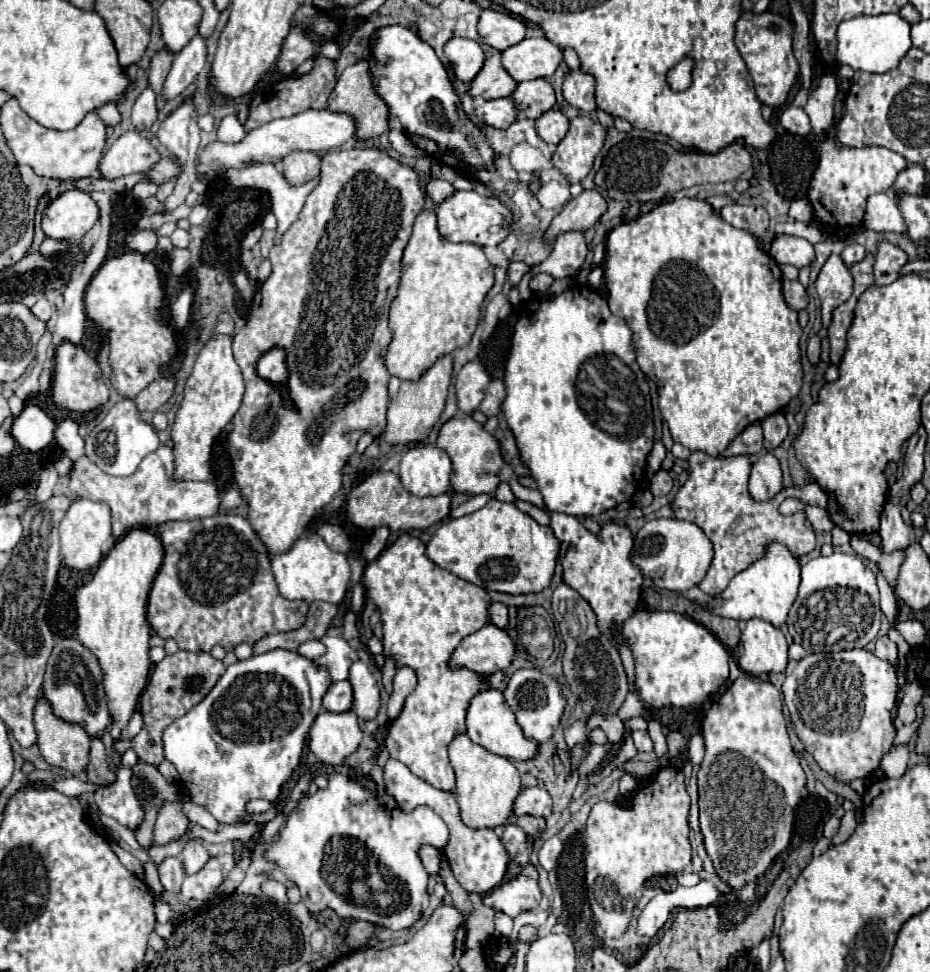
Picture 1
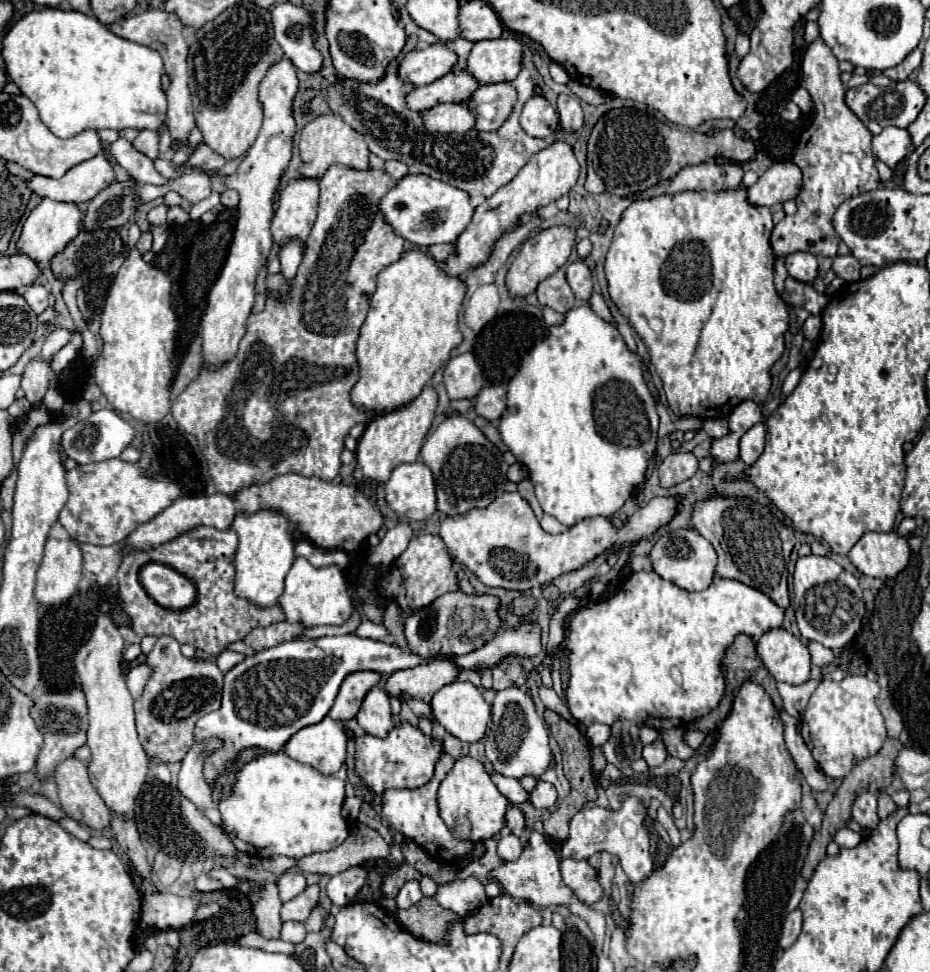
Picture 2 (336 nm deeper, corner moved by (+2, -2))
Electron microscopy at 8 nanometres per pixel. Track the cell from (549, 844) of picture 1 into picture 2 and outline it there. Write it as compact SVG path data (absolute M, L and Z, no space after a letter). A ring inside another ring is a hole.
M634 797L626 799L620 811L606 811L602 807L588 807L584 811L578 811L570 821L570 835L562 843L560 855L570 859L588 859L596 851L610 851L618 855L622 869L630 877L630 881L640 883L654 869L652 859L648 855L648 847L650 847L648 833L642 827L644 817L646 817L646 809Z

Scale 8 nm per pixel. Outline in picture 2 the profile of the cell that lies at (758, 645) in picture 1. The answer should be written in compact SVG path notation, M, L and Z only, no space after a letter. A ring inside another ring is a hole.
M782 627L766 631L756 641L756 653L776 681L802 685L810 677L808 649Z

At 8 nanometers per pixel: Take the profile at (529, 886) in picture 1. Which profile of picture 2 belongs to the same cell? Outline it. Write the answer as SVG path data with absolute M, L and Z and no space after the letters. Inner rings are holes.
M532 833L528 839L528 845L524 847L520 859L516 863L500 863L498 867L494 867L490 871L490 879L496 881L506 895L514 897L514 899L522 899L522 901L530 901L530 905L538 905L538 907L552 907L552 905L566 905L570 909L572 915L584 919L588 923L588 927L592 929L598 947L602 947L604 943L604 935L606 935L606 921L604 915L590 909L584 901L580 901L570 887L564 885L562 875L560 875L560 863L556 853L552 851L552 847L548 845L546 837L540 833Z

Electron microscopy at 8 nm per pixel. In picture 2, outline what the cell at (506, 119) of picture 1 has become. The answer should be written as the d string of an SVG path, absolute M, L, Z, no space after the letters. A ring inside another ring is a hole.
M440 103L424 111L424 125L432 133L466 133L476 125L476 115L466 103Z

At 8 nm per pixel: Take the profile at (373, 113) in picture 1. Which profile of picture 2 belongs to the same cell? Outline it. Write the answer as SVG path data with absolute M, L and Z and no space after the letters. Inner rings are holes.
M338 113L320 115L302 129L300 157L302 157L300 175L314 177L314 179L320 179L324 171L334 163L342 163L354 169L368 169L368 145L364 137L360 137L360 133L356 133Z

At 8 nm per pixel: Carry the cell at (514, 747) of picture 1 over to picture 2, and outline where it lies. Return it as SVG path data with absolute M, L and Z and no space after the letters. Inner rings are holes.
M456 681L452 685L442 687L430 701L436 719L444 725L444 729L448 733L452 733L454 737L458 737L464 743L478 743L484 735L486 735L486 727L492 715L492 707L490 703L484 699L482 691L472 685L470 681Z

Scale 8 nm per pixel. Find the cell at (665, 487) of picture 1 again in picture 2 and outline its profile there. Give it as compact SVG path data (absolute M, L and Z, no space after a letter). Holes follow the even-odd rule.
M670 453L660 465L660 485L674 487L698 471L698 459L692 453Z

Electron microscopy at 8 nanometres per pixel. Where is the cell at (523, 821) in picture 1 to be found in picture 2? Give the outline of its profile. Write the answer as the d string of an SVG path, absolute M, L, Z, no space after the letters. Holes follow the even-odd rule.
M510 807L508 809L508 813L506 813L506 825L510 827L510 831L514 833L514 835L522 835L522 831L524 831L524 827L526 827L526 819L524 819L524 813L518 809L518 807Z

